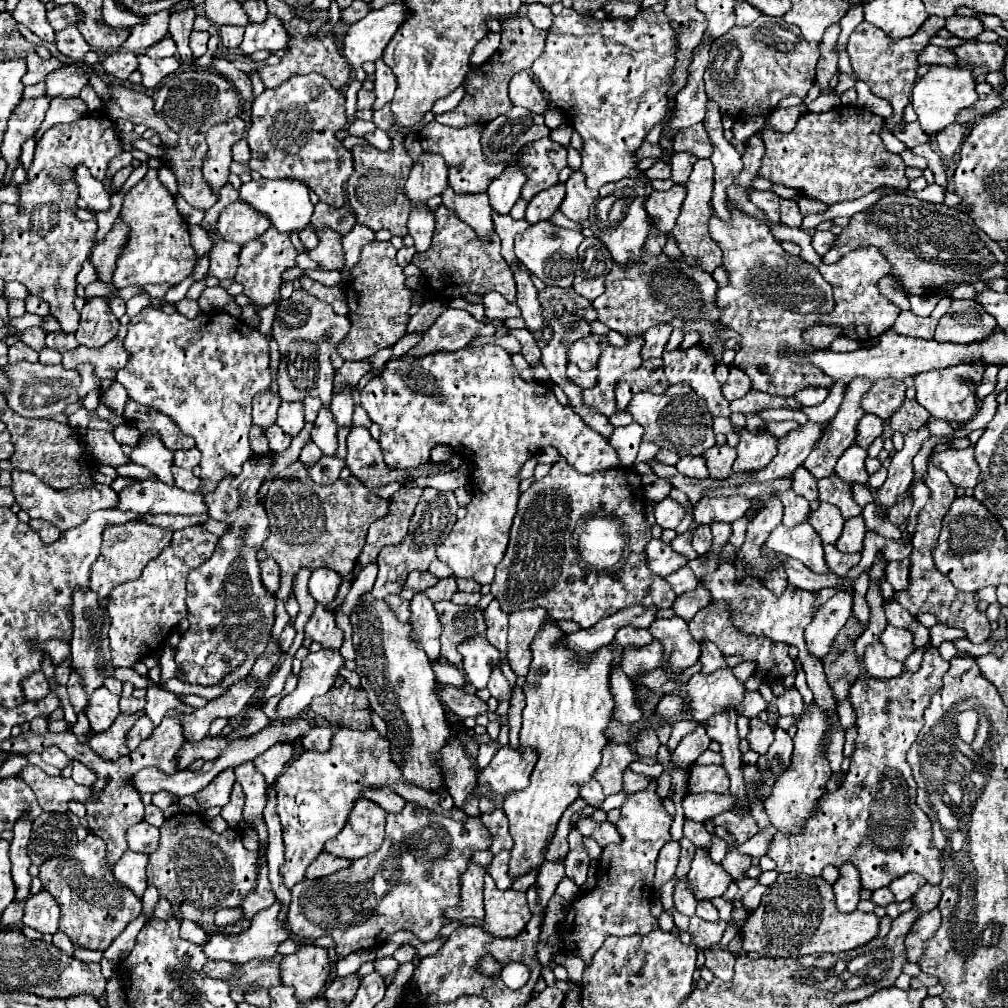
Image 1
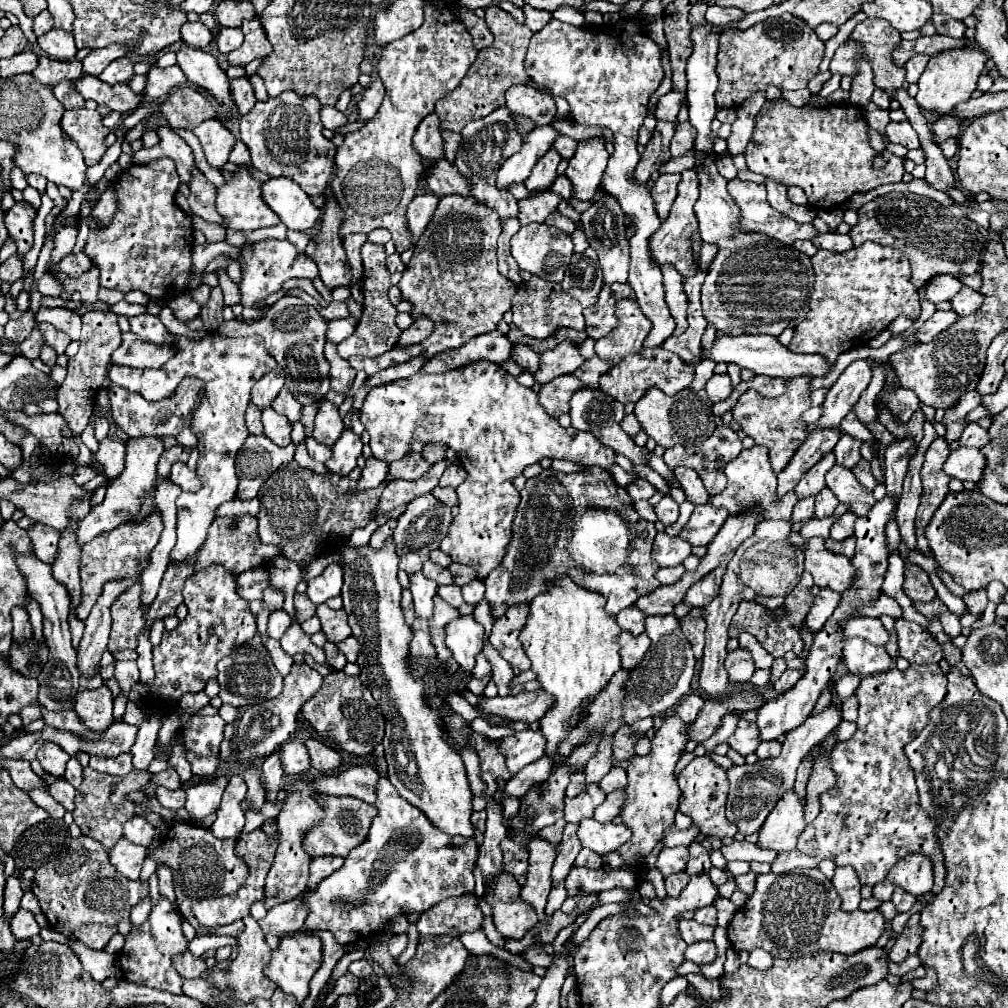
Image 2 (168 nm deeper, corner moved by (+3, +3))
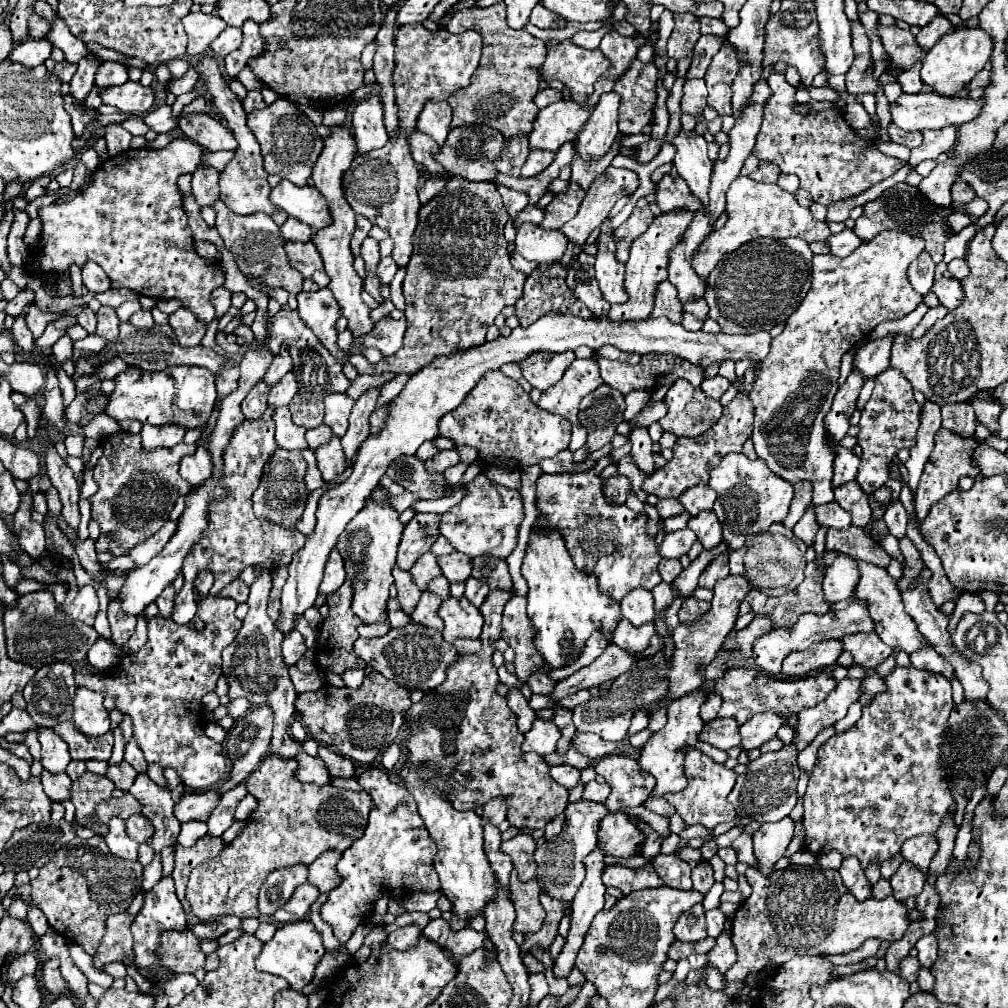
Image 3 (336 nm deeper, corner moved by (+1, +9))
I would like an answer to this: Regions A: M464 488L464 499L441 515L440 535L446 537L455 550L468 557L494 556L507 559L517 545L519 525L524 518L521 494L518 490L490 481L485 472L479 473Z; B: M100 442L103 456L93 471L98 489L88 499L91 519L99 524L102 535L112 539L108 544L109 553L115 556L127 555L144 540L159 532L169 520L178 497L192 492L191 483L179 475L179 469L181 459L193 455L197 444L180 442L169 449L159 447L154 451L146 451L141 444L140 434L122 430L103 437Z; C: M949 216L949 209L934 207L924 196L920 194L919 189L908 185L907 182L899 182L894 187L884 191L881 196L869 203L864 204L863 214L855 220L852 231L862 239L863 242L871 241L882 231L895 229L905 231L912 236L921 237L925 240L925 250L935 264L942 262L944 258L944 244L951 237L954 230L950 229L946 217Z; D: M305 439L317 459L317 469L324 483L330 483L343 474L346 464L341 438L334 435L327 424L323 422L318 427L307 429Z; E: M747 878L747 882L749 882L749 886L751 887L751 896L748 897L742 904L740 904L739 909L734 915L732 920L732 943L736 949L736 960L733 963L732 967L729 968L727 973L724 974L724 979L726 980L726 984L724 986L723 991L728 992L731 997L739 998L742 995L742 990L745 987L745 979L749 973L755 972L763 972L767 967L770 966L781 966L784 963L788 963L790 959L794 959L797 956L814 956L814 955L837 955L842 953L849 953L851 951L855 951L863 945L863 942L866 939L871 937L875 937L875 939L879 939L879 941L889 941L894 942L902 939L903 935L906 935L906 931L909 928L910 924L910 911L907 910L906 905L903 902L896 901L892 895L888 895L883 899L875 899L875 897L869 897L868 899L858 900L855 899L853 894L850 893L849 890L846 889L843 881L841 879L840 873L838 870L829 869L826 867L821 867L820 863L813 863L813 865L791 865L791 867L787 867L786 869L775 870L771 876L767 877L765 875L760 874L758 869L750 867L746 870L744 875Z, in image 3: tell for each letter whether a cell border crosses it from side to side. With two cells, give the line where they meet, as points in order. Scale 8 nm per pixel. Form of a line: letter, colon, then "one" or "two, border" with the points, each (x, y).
A: one
B: one
C: one
D: two, border (333, 434), (326, 442), (321, 443), (313, 450)
E: one

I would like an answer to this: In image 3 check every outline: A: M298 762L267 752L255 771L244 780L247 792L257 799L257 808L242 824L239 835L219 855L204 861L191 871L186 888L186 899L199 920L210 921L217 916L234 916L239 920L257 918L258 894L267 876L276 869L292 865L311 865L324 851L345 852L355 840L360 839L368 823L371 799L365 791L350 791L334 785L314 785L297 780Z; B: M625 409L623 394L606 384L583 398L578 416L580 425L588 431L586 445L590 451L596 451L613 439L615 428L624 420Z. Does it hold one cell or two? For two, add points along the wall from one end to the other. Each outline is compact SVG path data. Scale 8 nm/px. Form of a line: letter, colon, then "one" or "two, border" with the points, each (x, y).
A: one
B: one

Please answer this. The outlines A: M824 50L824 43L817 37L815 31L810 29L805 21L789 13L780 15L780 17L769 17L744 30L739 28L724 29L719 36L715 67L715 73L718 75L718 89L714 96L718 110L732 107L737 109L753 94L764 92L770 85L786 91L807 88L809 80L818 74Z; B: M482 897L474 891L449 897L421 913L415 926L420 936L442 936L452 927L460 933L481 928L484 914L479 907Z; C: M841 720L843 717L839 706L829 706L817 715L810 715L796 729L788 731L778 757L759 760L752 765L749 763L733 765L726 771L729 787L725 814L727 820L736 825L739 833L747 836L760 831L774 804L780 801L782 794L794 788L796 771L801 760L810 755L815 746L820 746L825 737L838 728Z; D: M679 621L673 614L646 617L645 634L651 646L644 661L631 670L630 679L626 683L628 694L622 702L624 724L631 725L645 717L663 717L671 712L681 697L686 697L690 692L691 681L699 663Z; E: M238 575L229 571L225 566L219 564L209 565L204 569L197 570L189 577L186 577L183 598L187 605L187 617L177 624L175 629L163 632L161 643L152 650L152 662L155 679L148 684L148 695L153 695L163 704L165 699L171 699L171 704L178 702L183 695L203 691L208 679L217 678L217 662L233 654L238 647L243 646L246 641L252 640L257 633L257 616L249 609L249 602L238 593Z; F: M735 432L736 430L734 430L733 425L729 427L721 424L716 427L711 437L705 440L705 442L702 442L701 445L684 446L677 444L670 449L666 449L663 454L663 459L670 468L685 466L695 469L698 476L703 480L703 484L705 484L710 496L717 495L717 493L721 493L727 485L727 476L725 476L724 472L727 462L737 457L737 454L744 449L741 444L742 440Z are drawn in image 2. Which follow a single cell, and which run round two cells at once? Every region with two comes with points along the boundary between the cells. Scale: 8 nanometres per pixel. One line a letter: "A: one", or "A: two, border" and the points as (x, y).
A: one
B: one
C: one
D: one
E: one
F: one

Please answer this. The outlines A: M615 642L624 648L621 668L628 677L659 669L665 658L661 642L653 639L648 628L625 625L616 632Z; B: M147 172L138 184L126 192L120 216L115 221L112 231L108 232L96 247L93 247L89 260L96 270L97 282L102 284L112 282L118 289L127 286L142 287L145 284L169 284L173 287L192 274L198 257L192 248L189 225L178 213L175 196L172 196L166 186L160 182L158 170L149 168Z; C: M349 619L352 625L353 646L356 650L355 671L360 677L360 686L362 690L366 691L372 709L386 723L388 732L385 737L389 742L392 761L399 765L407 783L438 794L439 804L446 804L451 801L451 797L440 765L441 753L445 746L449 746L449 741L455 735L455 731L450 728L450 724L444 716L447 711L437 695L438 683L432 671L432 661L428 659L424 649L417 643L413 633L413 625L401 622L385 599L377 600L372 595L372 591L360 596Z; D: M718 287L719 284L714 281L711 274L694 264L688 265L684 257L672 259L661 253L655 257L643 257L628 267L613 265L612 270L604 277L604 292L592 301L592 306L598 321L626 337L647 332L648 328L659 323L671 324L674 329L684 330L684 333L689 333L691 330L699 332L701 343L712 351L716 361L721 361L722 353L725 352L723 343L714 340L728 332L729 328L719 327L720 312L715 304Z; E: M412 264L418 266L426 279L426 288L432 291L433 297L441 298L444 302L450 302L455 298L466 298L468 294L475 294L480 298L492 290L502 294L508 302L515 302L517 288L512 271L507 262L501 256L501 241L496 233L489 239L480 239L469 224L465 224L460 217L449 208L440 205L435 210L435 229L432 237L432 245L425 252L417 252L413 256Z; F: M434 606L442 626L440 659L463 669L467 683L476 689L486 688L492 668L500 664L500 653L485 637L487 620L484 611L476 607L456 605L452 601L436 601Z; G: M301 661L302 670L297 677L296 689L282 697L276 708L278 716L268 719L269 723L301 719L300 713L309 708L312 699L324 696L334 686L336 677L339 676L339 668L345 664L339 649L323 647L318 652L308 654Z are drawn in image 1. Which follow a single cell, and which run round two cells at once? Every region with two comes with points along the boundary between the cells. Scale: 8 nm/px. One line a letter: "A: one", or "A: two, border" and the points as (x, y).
A: two, border (653, 639), (643, 646), (628, 646), (624, 649)
B: two, border (118, 217), (128, 228), (123, 248), (115, 260), (111, 281)
C: one
D: one
E: one
F: two, border (484, 635), (472, 635), (464, 639), (456, 647), (461, 656), (460, 667)
G: one

